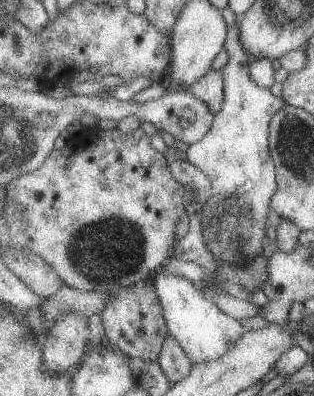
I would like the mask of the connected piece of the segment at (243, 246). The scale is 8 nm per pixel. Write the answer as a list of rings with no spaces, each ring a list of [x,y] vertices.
[[[240,21],[229,27],[225,43],[229,60],[223,69],[225,73],[225,100],[222,109],[215,114],[210,131],[200,141],[190,145],[186,152],[187,158],[194,165],[202,168],[213,181],[211,198],[203,206],[205,238],[214,255],[211,267],[217,267],[218,264],[224,262],[243,266],[246,262],[251,262],[251,259],[258,254],[264,253],[266,227],[269,226],[268,215],[270,215],[270,208],[272,208],[273,195],[279,188],[269,135],[271,134],[271,119],[286,105],[286,101],[283,97],[276,97],[270,88],[256,83],[252,77],[251,67],[255,61],[254,55],[244,47],[239,25]]]

